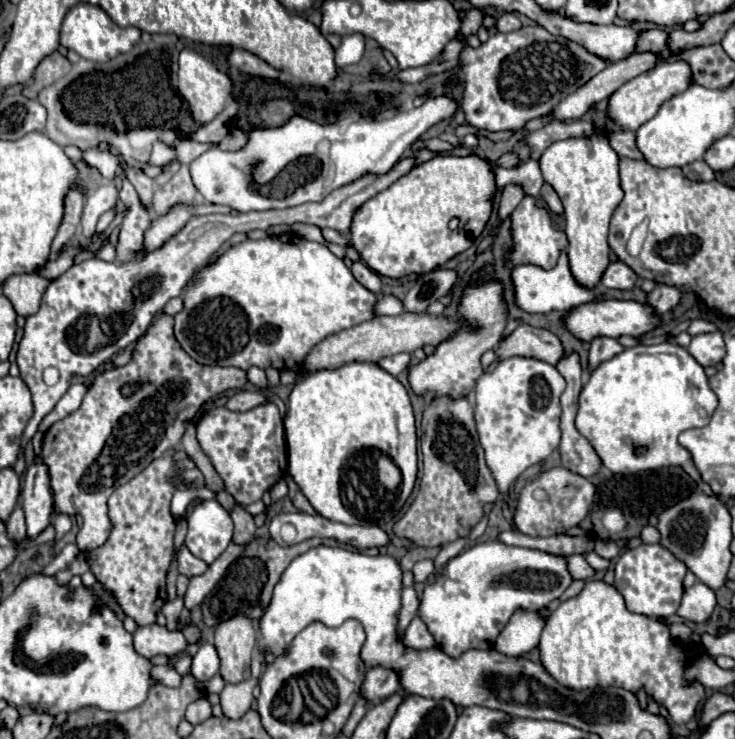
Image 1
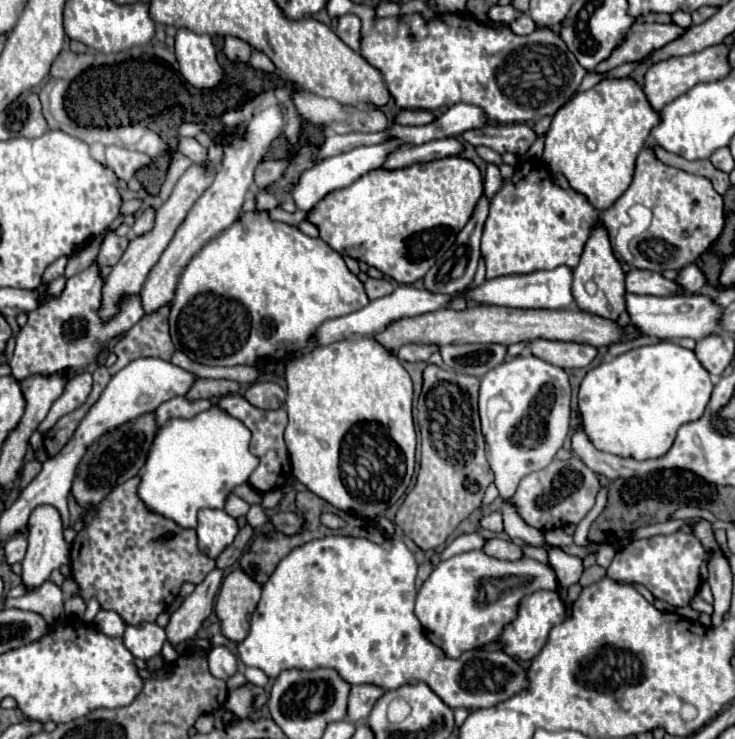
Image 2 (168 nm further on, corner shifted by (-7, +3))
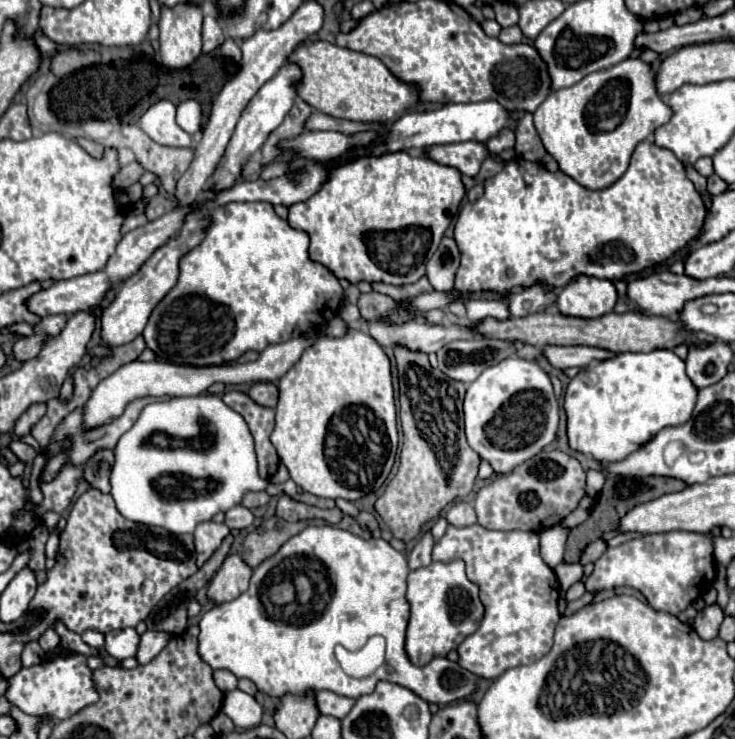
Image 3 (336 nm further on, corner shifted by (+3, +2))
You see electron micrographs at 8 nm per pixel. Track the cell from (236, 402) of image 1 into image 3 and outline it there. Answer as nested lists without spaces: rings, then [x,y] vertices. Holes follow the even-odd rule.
[[[257,382],[257,384],[251,386],[249,396],[261,406],[275,408],[277,406],[277,398],[279,398],[279,390],[277,390],[277,386],[273,382]]]

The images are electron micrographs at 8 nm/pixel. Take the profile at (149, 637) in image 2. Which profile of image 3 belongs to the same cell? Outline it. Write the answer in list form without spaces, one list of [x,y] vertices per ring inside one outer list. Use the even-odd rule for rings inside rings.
[[[123,628],[105,634],[103,648],[115,660],[123,660],[123,658],[131,658],[137,652],[137,642],[139,642],[139,634],[135,632],[135,628]]]

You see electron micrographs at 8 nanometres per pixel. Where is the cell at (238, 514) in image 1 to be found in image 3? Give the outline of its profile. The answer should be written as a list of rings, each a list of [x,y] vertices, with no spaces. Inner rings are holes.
[[[231,534],[225,536],[223,544],[213,554],[213,558],[209,558],[209,562],[205,562],[193,576],[189,576],[185,582],[181,582],[177,588],[173,588],[169,594],[165,594],[159,600],[159,604],[155,604],[155,608],[151,610],[151,614],[145,620],[149,630],[163,630],[169,634],[181,634],[181,630],[185,630],[189,602],[197,594],[197,590],[207,586],[209,580],[213,578],[213,574],[219,570],[219,566],[223,564],[223,560],[229,554],[231,542],[233,542],[233,536]]]

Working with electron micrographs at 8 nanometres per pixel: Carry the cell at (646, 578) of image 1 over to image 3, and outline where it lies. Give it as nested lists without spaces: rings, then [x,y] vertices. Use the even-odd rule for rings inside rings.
[[[649,534],[607,548],[595,562],[593,574],[585,580],[585,588],[587,592],[601,592],[615,586],[631,586],[645,596],[653,610],[679,616],[679,612],[711,588],[715,576],[713,542],[705,534]]]

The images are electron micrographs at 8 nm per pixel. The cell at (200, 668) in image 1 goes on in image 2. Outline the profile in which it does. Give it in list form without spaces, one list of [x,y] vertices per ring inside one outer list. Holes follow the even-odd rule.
[[[225,645],[213,647],[207,653],[207,661],[209,661],[211,675],[215,675],[219,679],[229,679],[237,671],[237,657]]]

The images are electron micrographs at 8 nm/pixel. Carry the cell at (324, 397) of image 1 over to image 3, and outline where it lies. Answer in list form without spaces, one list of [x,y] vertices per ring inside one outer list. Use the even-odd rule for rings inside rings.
[[[321,328],[313,330],[315,340],[303,350],[297,364],[293,364],[279,380],[277,424],[271,442],[277,448],[281,462],[289,468],[291,480],[305,492],[321,498],[357,500],[373,490],[379,490],[387,480],[397,452],[397,422],[395,398],[391,386],[391,362],[383,348],[363,330],[347,328],[345,336],[327,336]]]

